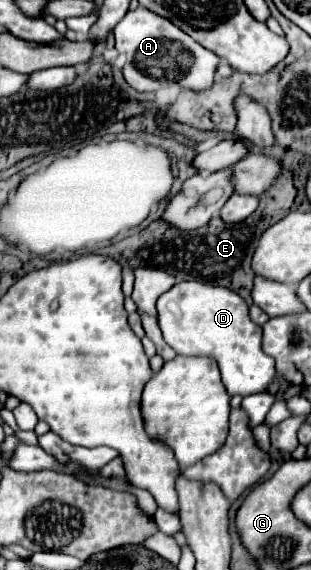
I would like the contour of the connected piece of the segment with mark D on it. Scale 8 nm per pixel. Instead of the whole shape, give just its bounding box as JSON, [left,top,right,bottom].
[158,282,276,396]

